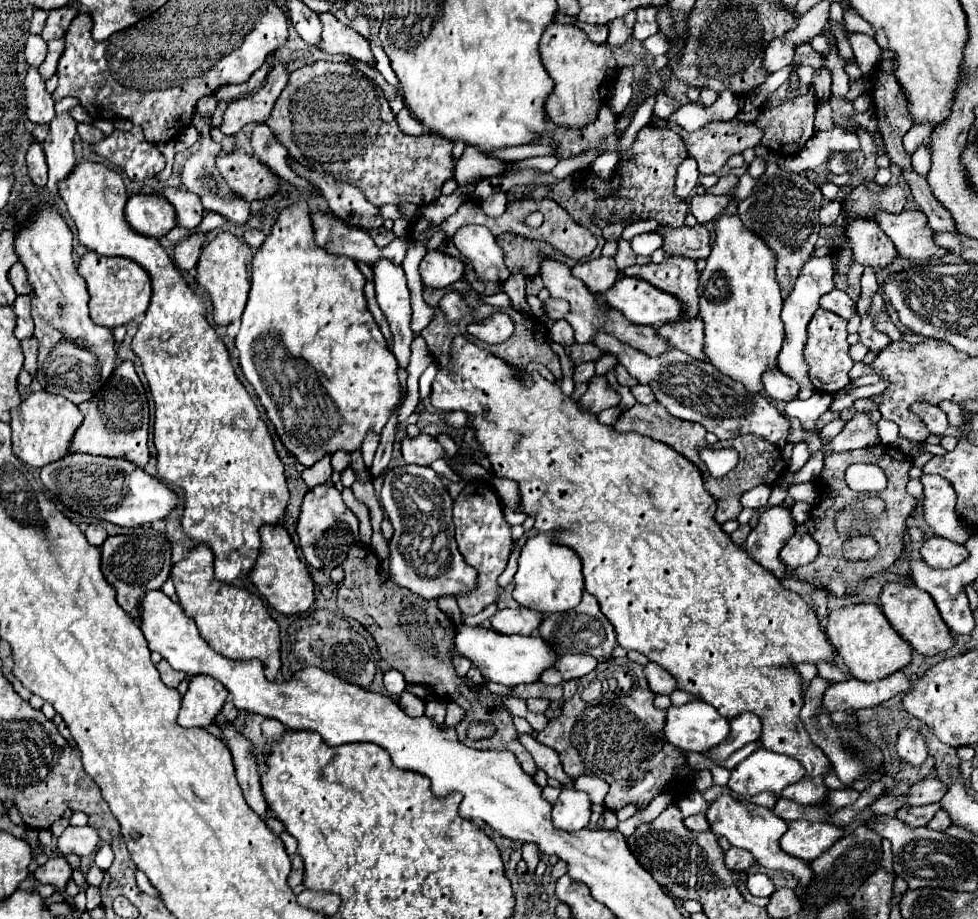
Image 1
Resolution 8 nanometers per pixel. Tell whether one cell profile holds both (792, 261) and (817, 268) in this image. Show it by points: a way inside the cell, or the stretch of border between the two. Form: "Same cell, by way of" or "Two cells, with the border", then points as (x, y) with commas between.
Two cells, with the border (784, 300), (791, 293), (792, 286), (795, 286), (800, 270), (803, 270), (807, 261), (814, 256)

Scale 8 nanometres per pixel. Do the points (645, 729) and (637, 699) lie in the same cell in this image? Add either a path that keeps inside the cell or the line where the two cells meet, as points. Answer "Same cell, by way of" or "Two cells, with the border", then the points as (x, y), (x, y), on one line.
Same cell, by way of (642, 714)

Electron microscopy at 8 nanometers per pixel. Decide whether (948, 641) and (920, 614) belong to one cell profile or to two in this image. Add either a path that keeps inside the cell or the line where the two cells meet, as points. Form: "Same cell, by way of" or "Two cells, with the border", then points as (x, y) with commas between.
Same cell, by way of (939, 641)

